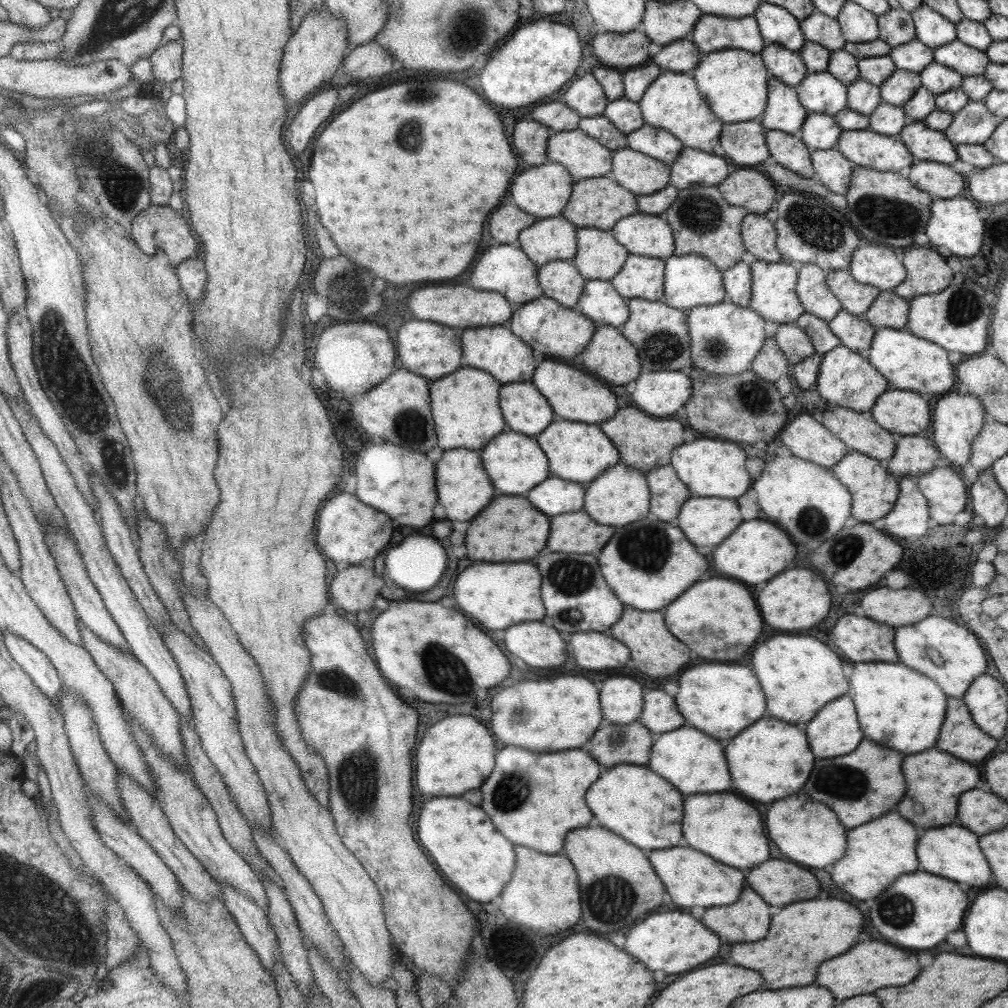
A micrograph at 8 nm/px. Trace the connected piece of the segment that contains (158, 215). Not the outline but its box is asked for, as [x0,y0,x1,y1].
[130,204,197,267]

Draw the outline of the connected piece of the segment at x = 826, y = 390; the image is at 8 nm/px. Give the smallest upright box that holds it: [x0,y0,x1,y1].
[815,345,890,413]

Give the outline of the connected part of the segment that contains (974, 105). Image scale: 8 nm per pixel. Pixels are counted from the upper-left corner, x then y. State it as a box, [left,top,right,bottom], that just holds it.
[943,99,997,145]

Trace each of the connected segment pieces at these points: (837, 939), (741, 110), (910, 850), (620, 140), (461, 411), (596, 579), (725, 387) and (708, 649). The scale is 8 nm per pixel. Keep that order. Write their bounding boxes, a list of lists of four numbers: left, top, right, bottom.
[[729,898,861,990],[693,49,769,123],[831,814,919,900],[578,116,627,151],[429,368,507,450],[537,552,624,643],[685,370,789,444],[663,578,761,660]]

